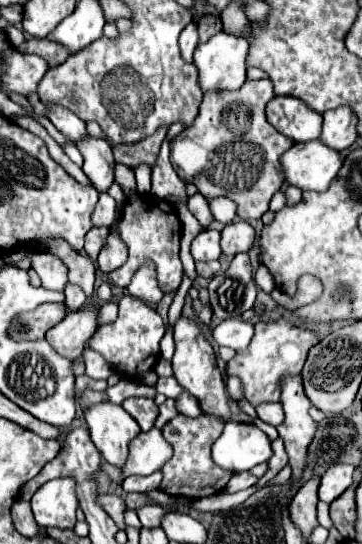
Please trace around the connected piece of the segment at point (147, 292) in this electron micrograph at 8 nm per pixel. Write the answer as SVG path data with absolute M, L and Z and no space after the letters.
M145 265L143 269L139 269L139 273L135 273L135 277L133 277L131 285L127 287L127 291L133 297L137 297L137 299L141 299L141 301L145 301L149 305L157 305L161 301L161 297L163 297L163 291L157 285L153 265Z

